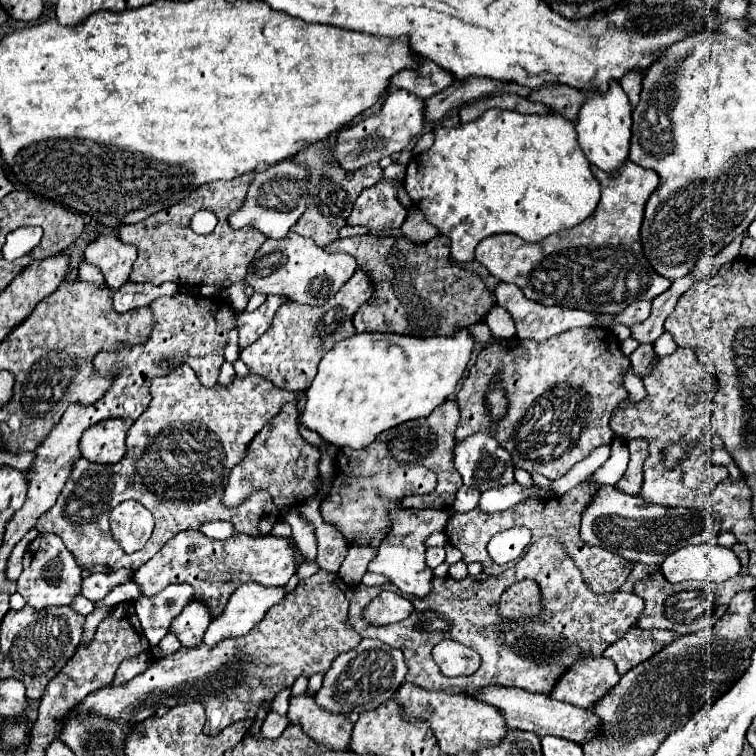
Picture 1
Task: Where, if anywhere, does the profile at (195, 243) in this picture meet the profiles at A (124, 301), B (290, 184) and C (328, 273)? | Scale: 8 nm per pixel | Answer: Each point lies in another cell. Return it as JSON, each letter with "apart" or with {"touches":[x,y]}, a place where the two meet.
{"A":{"touches":[156,284]},"B":{"touches":[241,207]},"C":{"touches":[248,266]}}

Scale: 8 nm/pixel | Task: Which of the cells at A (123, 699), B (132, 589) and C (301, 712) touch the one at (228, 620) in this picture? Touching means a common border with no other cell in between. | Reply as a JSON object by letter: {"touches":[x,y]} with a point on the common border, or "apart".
{"A":{"touches":[257,623]},"B":"apart","C":"apart"}

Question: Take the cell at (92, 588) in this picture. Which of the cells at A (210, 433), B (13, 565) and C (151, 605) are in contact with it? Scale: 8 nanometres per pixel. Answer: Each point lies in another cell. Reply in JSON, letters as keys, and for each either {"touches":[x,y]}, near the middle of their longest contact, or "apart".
{"A":{"touches":[114,570]},"B":"apart","C":"apart"}

